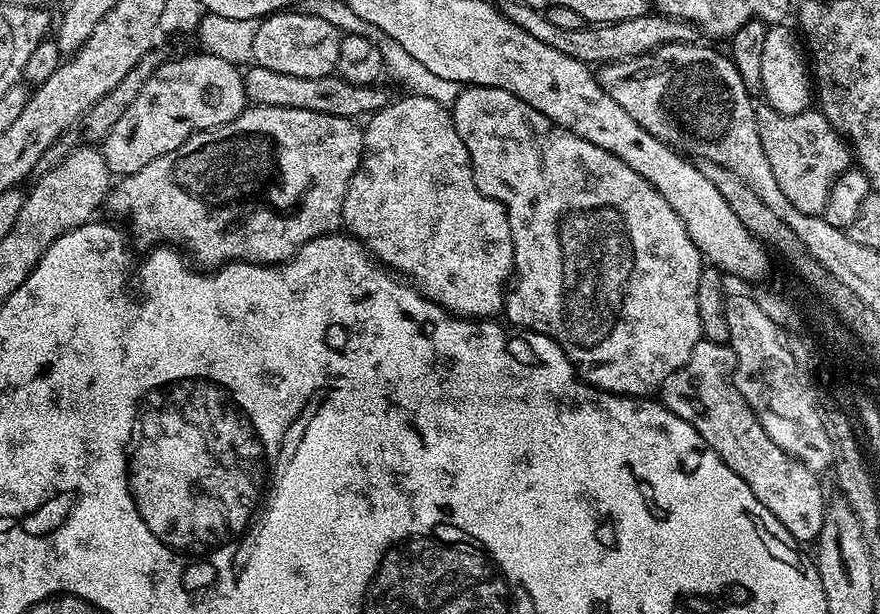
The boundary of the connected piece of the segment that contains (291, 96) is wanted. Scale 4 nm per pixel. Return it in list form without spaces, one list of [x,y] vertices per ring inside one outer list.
[[[259,66],[249,67],[247,71],[243,73],[244,89],[249,101],[256,106],[314,110],[318,114],[334,114],[338,118],[356,120],[367,118],[390,103],[390,95],[388,96],[387,90],[380,88],[381,86],[354,86],[354,82],[346,82],[335,74],[322,78],[294,78],[294,74],[278,74],[278,70],[266,70]]]

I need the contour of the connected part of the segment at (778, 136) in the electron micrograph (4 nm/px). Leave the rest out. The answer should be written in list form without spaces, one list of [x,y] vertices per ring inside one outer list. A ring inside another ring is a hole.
[[[767,106],[756,109],[758,142],[762,142],[762,154],[774,170],[778,190],[786,194],[791,205],[806,215],[819,216],[828,205],[830,190],[843,172],[847,172],[854,160],[849,141],[819,110],[787,116]]]

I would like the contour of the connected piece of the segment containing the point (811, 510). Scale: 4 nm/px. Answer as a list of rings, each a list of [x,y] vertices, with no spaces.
[[[701,338],[694,346],[688,361],[677,372],[670,374],[670,378],[666,378],[666,382],[660,387],[658,399],[674,415],[690,422],[690,426],[698,430],[698,434],[708,443],[708,447],[719,454],[722,462],[726,462],[726,466],[730,466],[730,470],[734,470],[734,474],[738,474],[738,478],[742,478],[742,482],[746,482],[750,490],[754,490],[754,494],[763,502],[766,510],[770,510],[770,514],[774,514],[774,518],[778,518],[778,522],[786,526],[793,541],[801,545],[808,544],[811,540],[812,543],[819,541],[820,531],[824,525],[826,499],[824,500],[824,492],[816,481],[819,480],[817,473],[811,472],[805,464],[783,452],[766,434],[761,417],[741,398],[740,391],[734,383],[735,374],[736,355],[731,346],[715,344]]]

